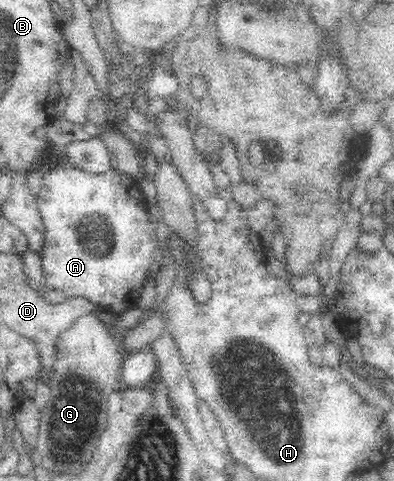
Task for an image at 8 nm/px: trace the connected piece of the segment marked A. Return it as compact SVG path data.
M65 157L62 163L55 163L47 173L40 177L40 190L35 196L37 207L47 228L45 236L45 245L40 251L42 259L43 275L45 276L45 291L58 290L66 297L83 297L99 305L101 310L109 311L115 315L121 315L124 311L129 311L137 307L137 301L142 294L142 287L145 285L148 276L148 267L154 255L154 250L158 247L157 234L155 233L155 224L149 221L149 204L139 188L138 181L129 174L111 170L102 174L87 174L79 171L70 160Z

